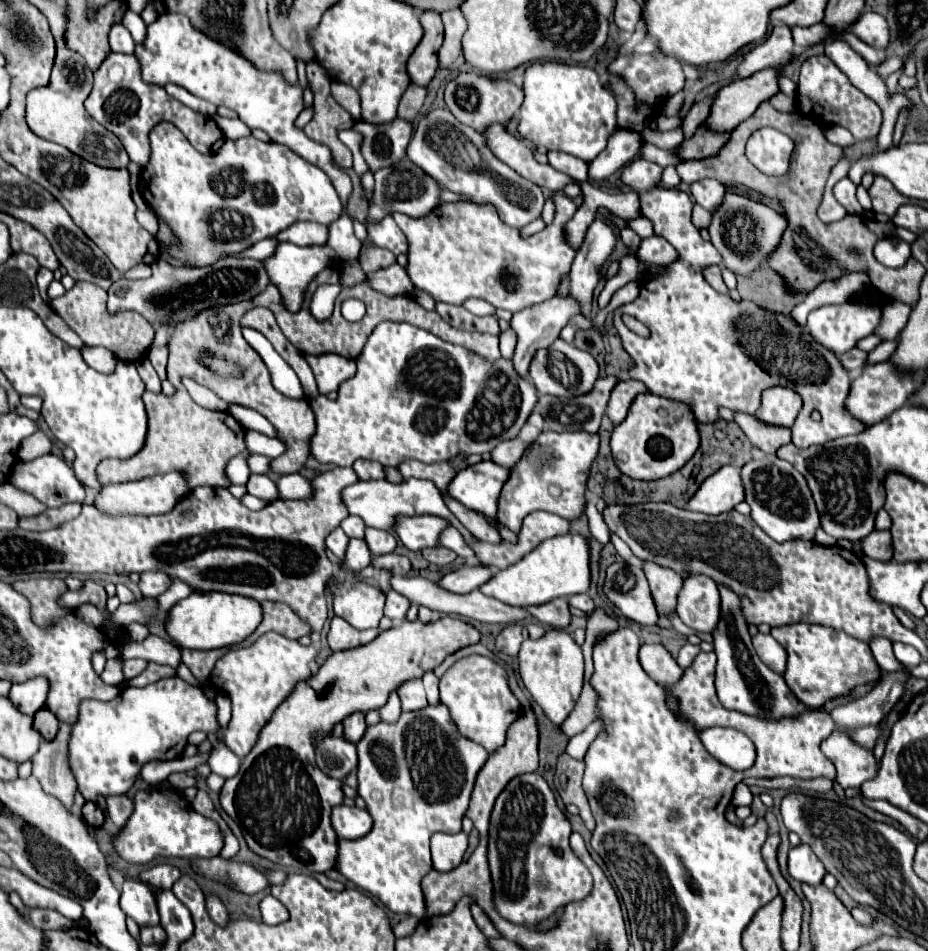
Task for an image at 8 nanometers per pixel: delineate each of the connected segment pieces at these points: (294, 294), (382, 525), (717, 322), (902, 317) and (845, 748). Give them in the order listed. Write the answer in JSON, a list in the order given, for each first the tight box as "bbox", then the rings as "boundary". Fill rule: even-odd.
[{"bbox":[264,243,338,311],"boundary":[[[280,243],[278,249],[276,249],[276,255],[266,259],[264,265],[266,265],[266,271],[270,275],[270,281],[274,285],[278,285],[280,293],[282,293],[282,299],[284,299],[284,305],[288,311],[296,311],[300,309],[300,303],[302,303],[302,297],[304,297],[304,291],[310,283],[310,279],[320,273],[328,259],[338,259],[338,255],[328,247],[328,245],[320,245],[320,247],[298,247],[298,245],[292,245],[292,243]]]},{"bbox":[340,479,476,542],"boundary":[[[376,479],[376,481],[356,481],[354,485],[348,485],[340,493],[344,507],[348,509],[350,515],[362,517],[362,521],[368,527],[376,529],[386,529],[390,531],[398,515],[438,515],[449,520],[450,524],[462,534],[466,542],[476,541],[476,537],[466,529],[456,517],[448,511],[448,507],[442,501],[440,491],[432,481],[426,479],[406,479],[404,483],[388,483],[386,479]]]},{"bbox":[614,159,866,449],"boundary":[[[644,159],[632,161],[628,167],[624,167],[624,173],[622,173],[622,181],[640,193],[640,213],[654,223],[656,235],[668,239],[680,253],[680,259],[676,263],[668,265],[668,273],[664,273],[652,281],[644,281],[640,285],[640,295],[632,303],[618,307],[614,313],[614,327],[618,329],[618,333],[622,337],[624,349],[634,359],[634,367],[628,369],[628,375],[632,379],[642,381],[650,393],[656,393],[656,395],[662,395],[668,399],[676,399],[676,401],[684,401],[684,403],[688,401],[700,423],[714,423],[716,419],[720,419],[720,413],[718,413],[720,407],[728,407],[732,411],[754,415],[758,409],[758,403],[760,403],[760,393],[768,387],[780,385],[780,387],[796,389],[796,393],[800,393],[804,405],[800,411],[798,427],[792,427],[792,443],[800,449],[806,449],[806,447],[812,447],[818,443],[826,443],[830,439],[862,433],[866,429],[866,425],[862,421],[858,421],[856,417],[852,417],[846,409],[846,397],[850,391],[850,375],[848,375],[848,371],[844,371],[844,373],[840,371],[840,365],[836,363],[838,357],[832,351],[812,343],[808,331],[802,329],[788,313],[772,313],[772,311],[760,313],[760,307],[756,303],[734,301],[730,295],[722,295],[708,285],[708,281],[702,275],[702,270],[710,265],[720,264],[722,257],[716,247],[712,243],[704,241],[700,237],[698,229],[692,225],[690,197],[680,189],[660,187],[660,173],[662,173],[660,165],[656,165],[652,161],[644,161]],[[622,313],[628,313],[628,315],[636,317],[638,321],[642,321],[650,329],[650,337],[644,339],[644,337],[638,337],[636,333],[632,333],[622,323],[622,319],[620,319]],[[738,325],[740,325],[740,337],[744,337],[744,349],[740,345]],[[812,411],[818,411],[822,415],[822,421],[814,421],[810,417]]]},{"bbox":[876,301,912,339],"boundary":[[[892,301],[884,307],[884,317],[882,317],[882,323],[876,331],[876,335],[880,335],[882,339],[898,339],[900,331],[906,327],[908,323],[908,315],[910,315],[912,307],[910,305],[904,305],[900,301]]]},{"bbox":[822,731,878,789],"boundary":[[[844,731],[832,733],[824,743],[822,751],[832,763],[836,765],[836,781],[846,789],[846,787],[860,787],[864,781],[876,775],[878,771],[878,761],[874,759],[870,749],[864,749],[848,737]]]}]

